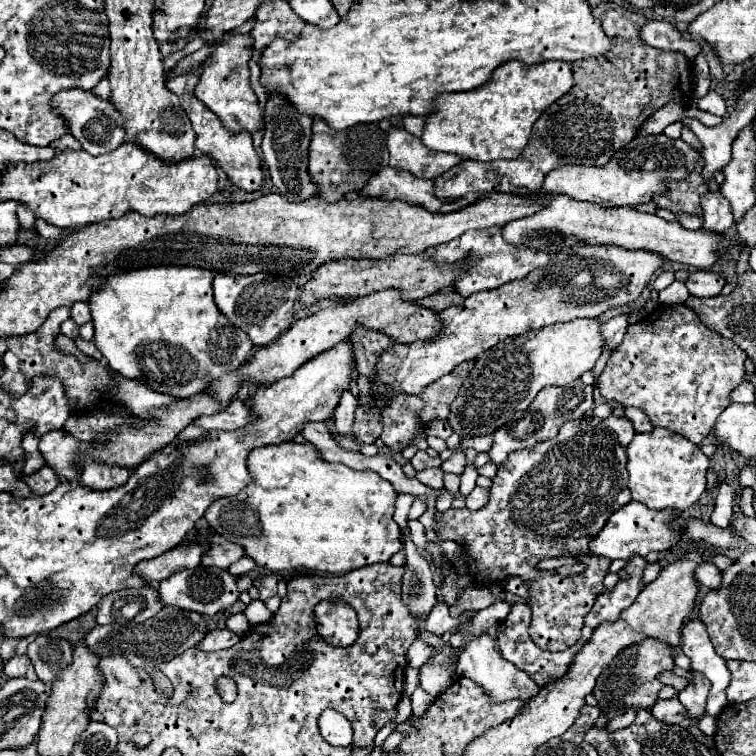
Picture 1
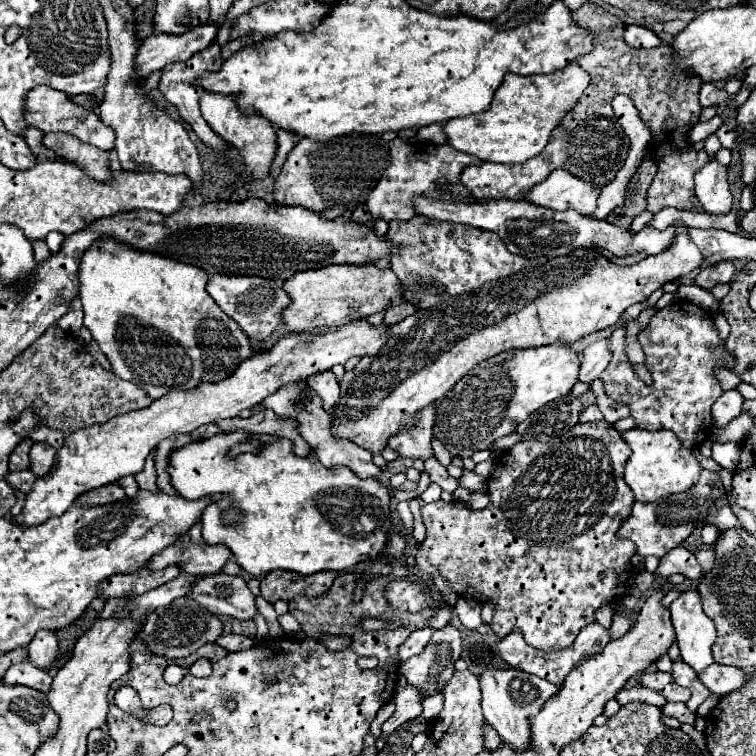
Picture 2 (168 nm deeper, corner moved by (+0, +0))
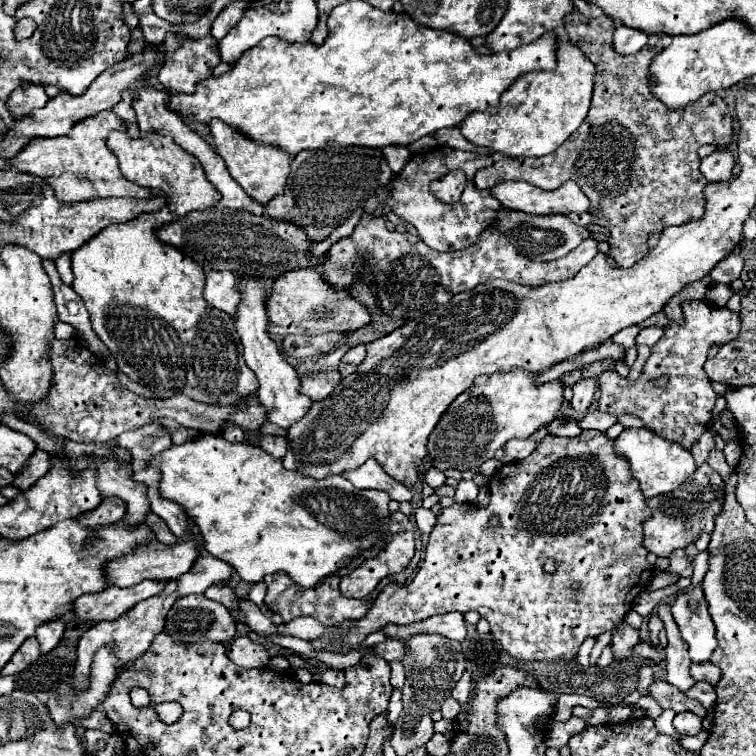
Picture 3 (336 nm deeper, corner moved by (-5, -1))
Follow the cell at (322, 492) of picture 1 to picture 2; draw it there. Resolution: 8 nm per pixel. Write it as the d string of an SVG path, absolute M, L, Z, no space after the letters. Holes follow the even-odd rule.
M221 432L213 438L191 442L171 452L171 484L181 496L187 500L197 500L215 492L227 494L227 498L207 506L201 516L203 538L207 544L225 544L233 552L237 564L257 578L263 578L277 568L293 570L303 576L323 570L341 572L353 568L357 562L377 558L381 554L391 528L391 492L381 480L363 480L353 476L355 472L343 466L325 468L315 456L299 458L291 452L291 440L285 438L267 444L261 452L247 452L237 458L227 458L227 450L245 440L245 432Z

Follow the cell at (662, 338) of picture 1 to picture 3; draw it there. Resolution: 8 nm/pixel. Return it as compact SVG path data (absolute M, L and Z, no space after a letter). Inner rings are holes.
M688 301L682 305L682 309L684 323L668 323L662 339L652 347L652 353L646 359L646 365L634 383L622 379L616 371L606 371L600 377L598 409L612 415L636 415L656 435L676 441L690 449L708 429L712 409L718 397L712 391L712 381L704 373L704 361L712 345L724 345L738 337L740 315L730 311L728 307L714 307L706 301ZM662 375L668 377L668 383L664 387L654 385L652 381Z

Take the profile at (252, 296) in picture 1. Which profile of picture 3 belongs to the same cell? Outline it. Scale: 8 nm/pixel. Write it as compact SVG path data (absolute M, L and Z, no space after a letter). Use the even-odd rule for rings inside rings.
M210 271L206 275L206 285L204 285L204 299L208 305L222 309L228 315L236 313L236 307L240 303L240 293L236 289L236 275L234 273L220 273L220 271Z

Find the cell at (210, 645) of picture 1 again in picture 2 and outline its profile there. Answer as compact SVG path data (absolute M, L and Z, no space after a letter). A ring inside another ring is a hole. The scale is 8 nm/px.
M223 634L215 642L221 648L229 650L229 652L237 652L237 650L243 650L243 648L251 648L255 644L255 640L251 640L249 636L239 636L239 634Z

